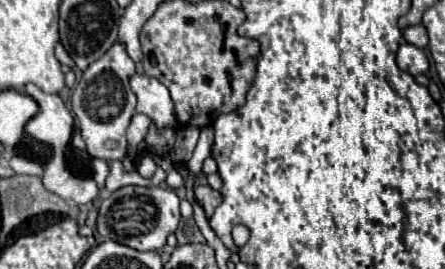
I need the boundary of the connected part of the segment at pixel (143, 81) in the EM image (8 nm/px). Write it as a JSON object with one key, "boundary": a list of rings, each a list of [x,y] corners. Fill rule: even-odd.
{"boundary":[[[133,74],[129,78],[131,90],[137,96],[137,112],[149,116],[159,128],[175,124],[175,106],[171,102],[169,90],[157,80],[145,74]]]}

